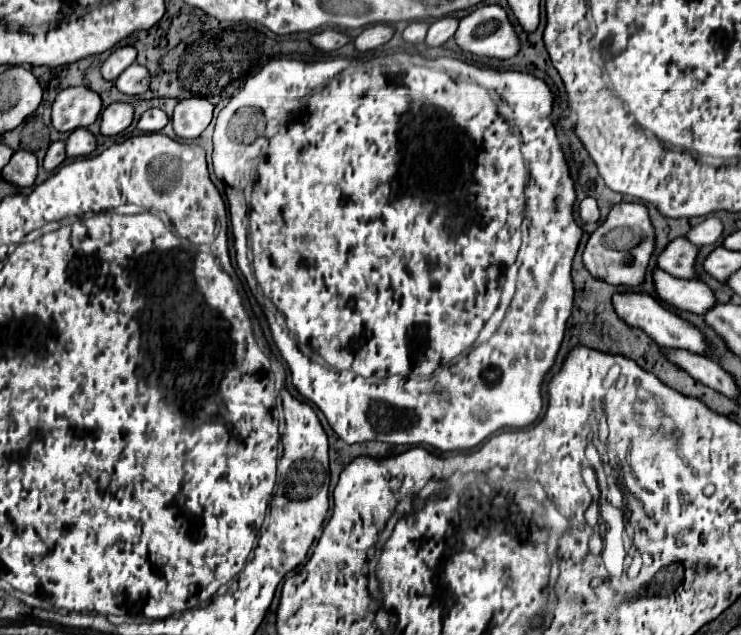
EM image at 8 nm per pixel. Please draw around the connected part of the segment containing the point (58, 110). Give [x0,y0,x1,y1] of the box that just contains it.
[52,86,102,132]

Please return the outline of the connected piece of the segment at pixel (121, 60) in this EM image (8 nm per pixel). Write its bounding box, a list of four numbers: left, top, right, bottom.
[102,46,136,82]

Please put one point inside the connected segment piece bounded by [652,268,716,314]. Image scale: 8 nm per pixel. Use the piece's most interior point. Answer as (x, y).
(692, 295)

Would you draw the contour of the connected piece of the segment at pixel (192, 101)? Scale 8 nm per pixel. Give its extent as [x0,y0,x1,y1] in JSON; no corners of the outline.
[172,98,214,140]

